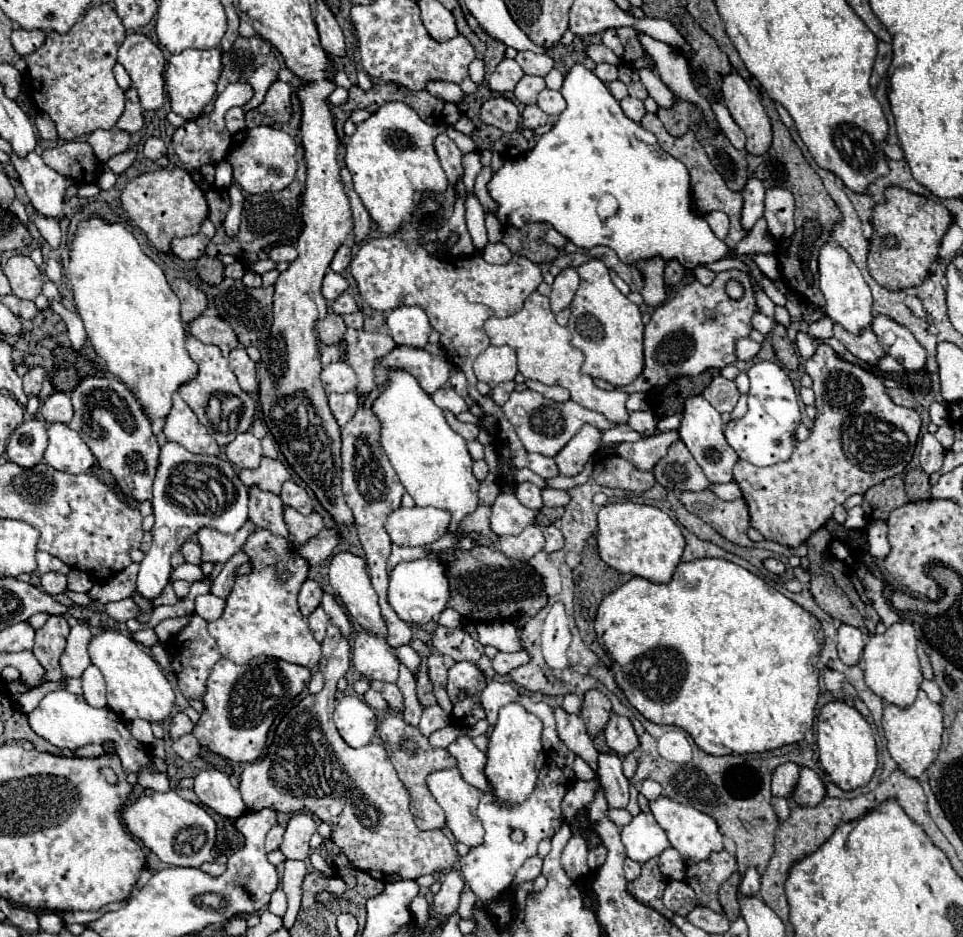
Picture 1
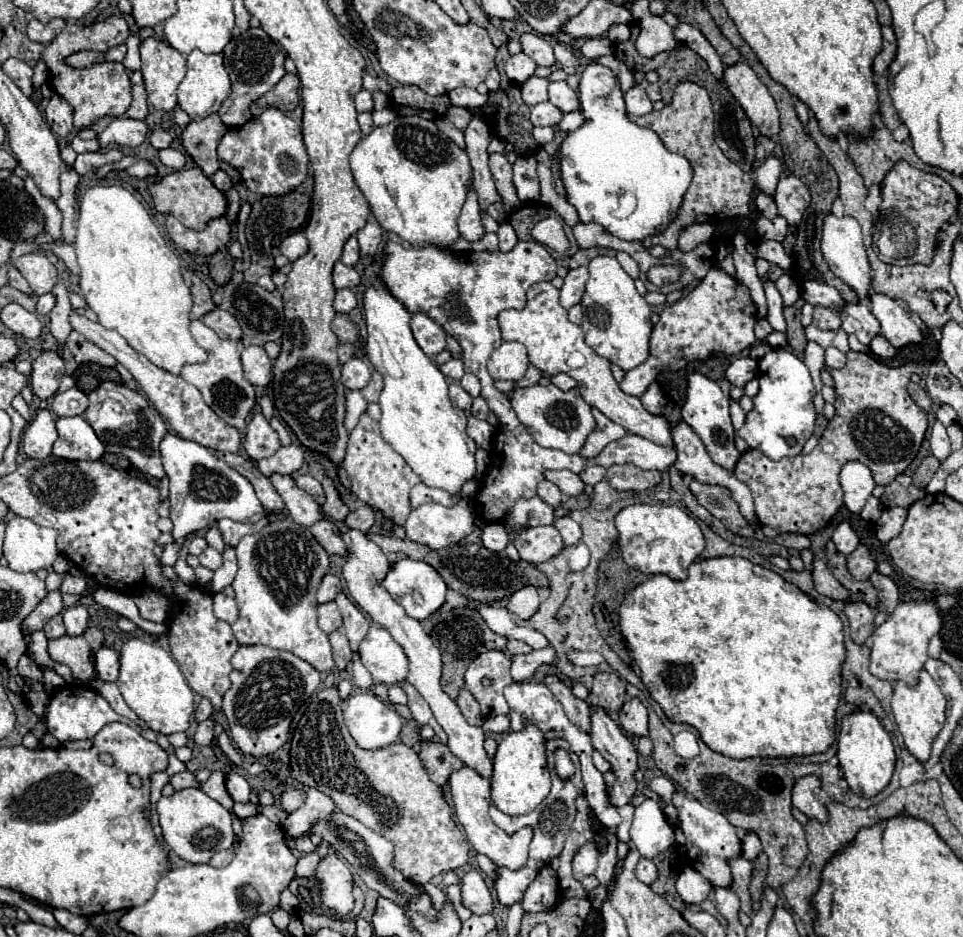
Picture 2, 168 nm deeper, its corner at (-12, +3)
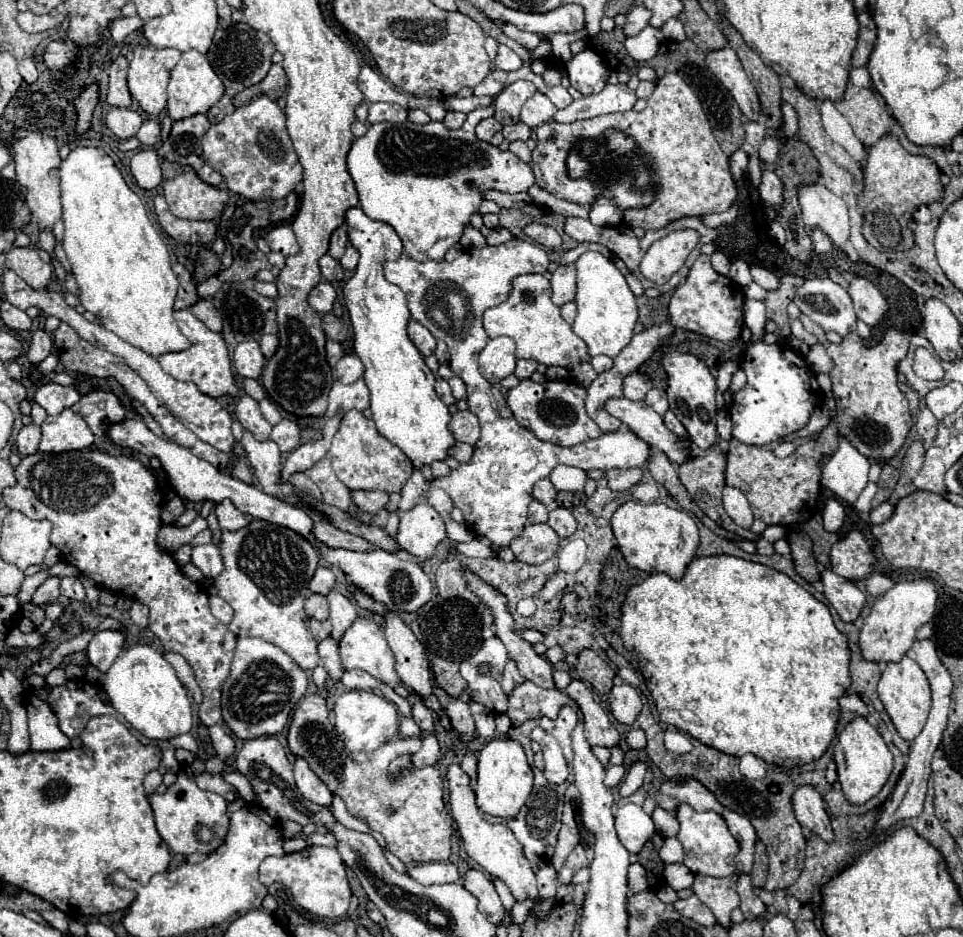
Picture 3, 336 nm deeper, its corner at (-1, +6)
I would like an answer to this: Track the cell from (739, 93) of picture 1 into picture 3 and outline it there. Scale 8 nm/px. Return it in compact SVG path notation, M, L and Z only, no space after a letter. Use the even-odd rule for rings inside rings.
M731 47L711 51L705 57L705 65L735 97L741 113L749 121L757 121L761 115L759 97L757 97L757 91L755 91L751 79L747 77L747 73L741 67L741 61L737 59L737 53Z

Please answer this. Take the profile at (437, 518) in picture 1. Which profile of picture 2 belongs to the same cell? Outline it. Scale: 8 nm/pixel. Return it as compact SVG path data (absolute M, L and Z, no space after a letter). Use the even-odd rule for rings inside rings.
M458 498L454 506L422 504L414 508L404 524L406 538L418 544L446 548L458 544L474 530L474 506L472 502Z

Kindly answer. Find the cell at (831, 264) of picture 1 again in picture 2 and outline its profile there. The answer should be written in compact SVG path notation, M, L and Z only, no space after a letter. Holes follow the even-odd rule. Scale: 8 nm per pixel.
M834 214L826 216L824 228L822 228L822 252L832 274L838 276L846 286L850 286L860 300L866 300L872 288L872 270L866 258L866 248L862 242L858 222L850 216L842 216L842 218L836 218Z

